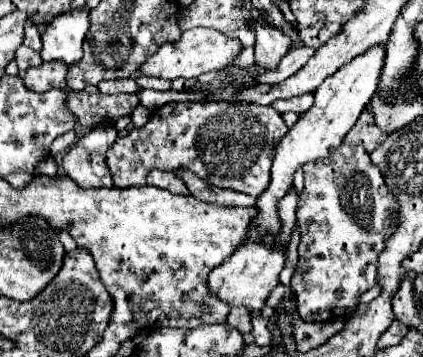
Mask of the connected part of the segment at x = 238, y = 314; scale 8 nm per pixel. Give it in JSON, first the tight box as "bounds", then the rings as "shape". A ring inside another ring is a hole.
{"bounds":[227,307,251,333],"shape":[[[233,307],[227,323],[239,329],[241,333],[249,333],[251,331],[251,311],[247,311],[247,307]]]}

